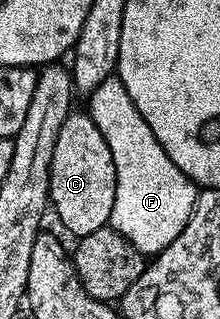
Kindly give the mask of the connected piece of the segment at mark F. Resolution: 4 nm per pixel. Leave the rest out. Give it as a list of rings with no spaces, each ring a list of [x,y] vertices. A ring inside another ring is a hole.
[[[117,75],[104,79],[104,83],[88,95],[88,101],[88,114],[104,135],[116,165],[116,197],[109,228],[124,235],[124,239],[144,255],[160,254],[184,231],[198,202],[199,186],[168,159],[164,147],[160,147],[156,135],[152,135],[152,127],[148,127],[144,115],[136,111],[128,87],[124,87]]]

